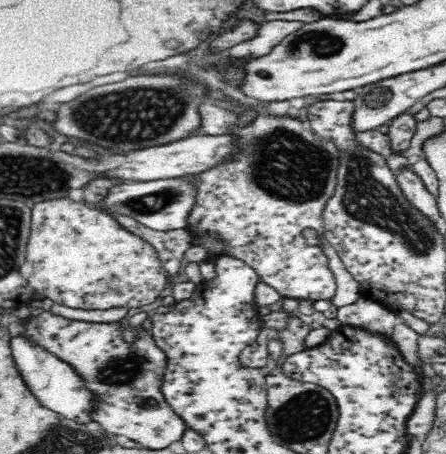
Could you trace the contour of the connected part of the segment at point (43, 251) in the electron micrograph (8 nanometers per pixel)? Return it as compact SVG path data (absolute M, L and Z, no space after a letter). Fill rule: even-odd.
M68 195L37 202L31 208L29 240L20 273L33 288L36 297L47 297L59 305L75 309L133 309L160 299L168 274L157 251L147 241L121 226L115 218L85 201L74 201Z

